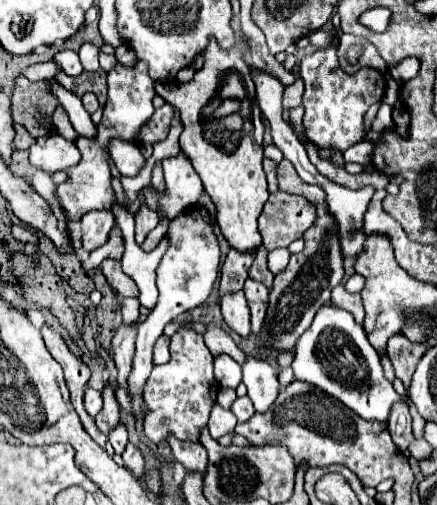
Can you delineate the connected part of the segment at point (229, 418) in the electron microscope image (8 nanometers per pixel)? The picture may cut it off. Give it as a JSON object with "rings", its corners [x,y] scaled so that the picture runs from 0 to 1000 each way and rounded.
{"rings":[[[492,800],[487,812],[483,812],[483,824],[478,824],[478,840],[474,840],[478,859],[492,871],[501,871],[519,855],[529,855],[538,844],[542,844],[542,832],[538,832],[533,816],[529,812],[510,812],[501,800]]]}

